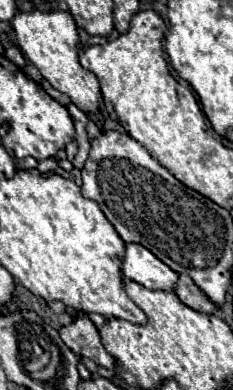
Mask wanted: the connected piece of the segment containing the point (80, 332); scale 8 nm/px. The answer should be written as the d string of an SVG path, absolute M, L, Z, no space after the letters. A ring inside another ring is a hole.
M78 312L72 324L60 328L60 338L72 352L76 352L76 356L90 358L110 370L116 366L114 358L104 350L96 326L84 312Z

